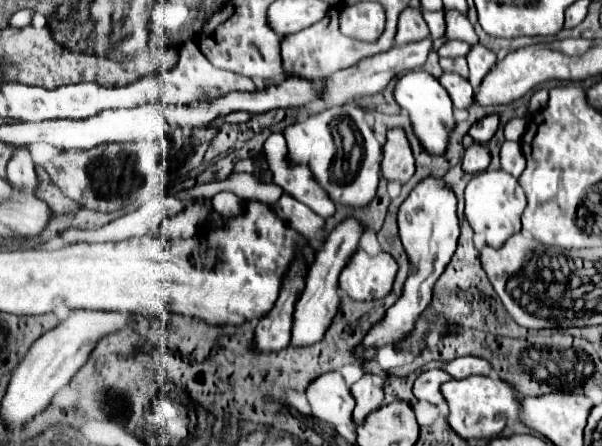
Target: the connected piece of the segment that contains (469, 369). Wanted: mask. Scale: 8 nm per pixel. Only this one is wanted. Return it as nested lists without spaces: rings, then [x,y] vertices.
[[[457,357],[453,361],[447,363],[445,367],[455,379],[465,379],[469,375],[491,375],[493,369],[491,369],[491,363],[481,359],[481,357]]]

